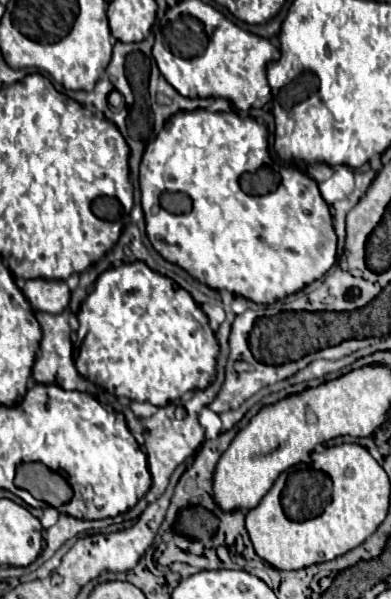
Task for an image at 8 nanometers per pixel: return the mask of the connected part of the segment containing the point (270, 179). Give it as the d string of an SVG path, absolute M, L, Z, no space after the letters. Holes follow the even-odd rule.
M198 109L172 115L156 139L148 143L139 168L141 207L148 239L154 249L200 283L212 289L228 289L254 303L274 303L284 299L320 279L337 262L338 239L332 227L332 215L316 181L295 167L283 167L280 174L268 166L262 167L266 157L268 131L265 125L260 125L252 117L240 117L234 111L210 113ZM164 191L186 193L194 201L190 213L172 215L162 209L158 197Z

